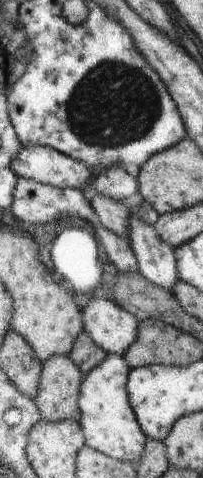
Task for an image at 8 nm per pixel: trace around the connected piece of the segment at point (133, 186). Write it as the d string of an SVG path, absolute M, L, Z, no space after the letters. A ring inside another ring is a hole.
M123 167L96 171L92 181L85 194L89 200L96 195L102 195L122 202L138 192L138 181L131 174L127 174Z

